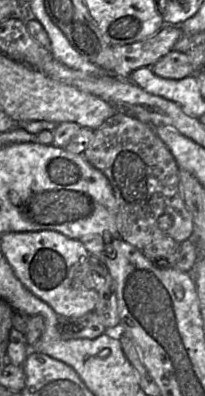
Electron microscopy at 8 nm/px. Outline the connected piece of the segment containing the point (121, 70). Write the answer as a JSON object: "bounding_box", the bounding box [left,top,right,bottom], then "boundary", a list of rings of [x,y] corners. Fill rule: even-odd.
{"bounding_box":[109,25,181,78],"boundary":[[[180,25],[162,26],[155,34],[130,44],[111,47],[115,68],[109,74],[117,78],[130,78],[136,69],[151,68],[161,57],[173,50],[181,36]]]}

